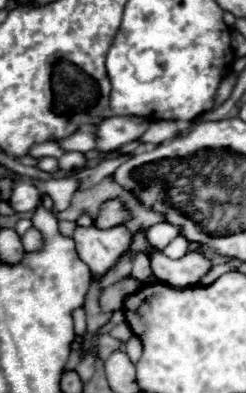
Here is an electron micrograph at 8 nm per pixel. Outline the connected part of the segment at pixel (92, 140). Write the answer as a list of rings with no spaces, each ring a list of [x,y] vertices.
[[[78,130],[70,138],[60,142],[60,148],[66,152],[88,152],[96,146],[96,134],[92,130]]]

